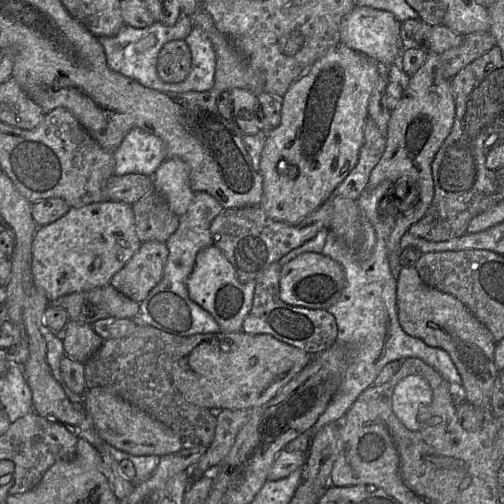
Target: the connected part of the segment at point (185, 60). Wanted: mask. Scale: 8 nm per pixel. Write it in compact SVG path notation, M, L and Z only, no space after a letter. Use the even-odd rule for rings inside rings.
M184 40L166 43L159 52L157 74L166 83L179 83L191 71L191 50Z

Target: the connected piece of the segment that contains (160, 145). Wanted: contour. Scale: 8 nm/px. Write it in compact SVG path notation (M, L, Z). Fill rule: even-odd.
M140 128L131 129L113 153L116 176L134 173L152 177L167 158L163 141Z

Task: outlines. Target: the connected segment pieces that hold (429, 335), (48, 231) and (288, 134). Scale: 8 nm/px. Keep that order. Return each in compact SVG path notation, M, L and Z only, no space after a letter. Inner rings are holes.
M414 266L399 271L396 306L402 329L428 346L446 351L461 376L466 401L492 415L491 398L499 370L494 360L496 342L488 328L460 300L425 284Z
M105 200L82 207L71 207L61 218L53 223L38 227L32 242L31 272L33 280L49 301L81 291L101 289L109 285L111 278L137 252L142 242L136 230L131 204Z
M340 43L291 84L281 98L281 122L266 132L261 152L259 173L263 178L263 194L259 206L268 217L297 224L334 195L335 189L358 162L360 149L364 145L368 103L379 77L377 61Z

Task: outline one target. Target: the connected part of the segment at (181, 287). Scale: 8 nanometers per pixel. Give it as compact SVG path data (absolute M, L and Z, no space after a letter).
M194 192L192 204L185 214L179 216L178 228L165 242L168 248L168 258L162 279L146 298L139 302L138 324L153 326L159 330L184 337L220 331L213 316L190 299L187 279L193 270L198 252L214 244L210 225L223 209L220 203L209 193Z

